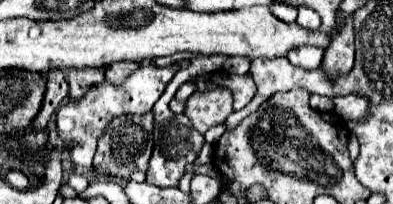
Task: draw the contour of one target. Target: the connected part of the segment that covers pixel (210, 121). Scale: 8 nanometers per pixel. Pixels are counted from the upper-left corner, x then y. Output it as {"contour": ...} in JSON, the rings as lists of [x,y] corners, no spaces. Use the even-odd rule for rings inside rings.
{"contour":[[[222,85],[210,91],[196,91],[188,97],[184,113],[192,119],[194,127],[204,135],[210,127],[220,125],[232,113],[232,91]]]}

